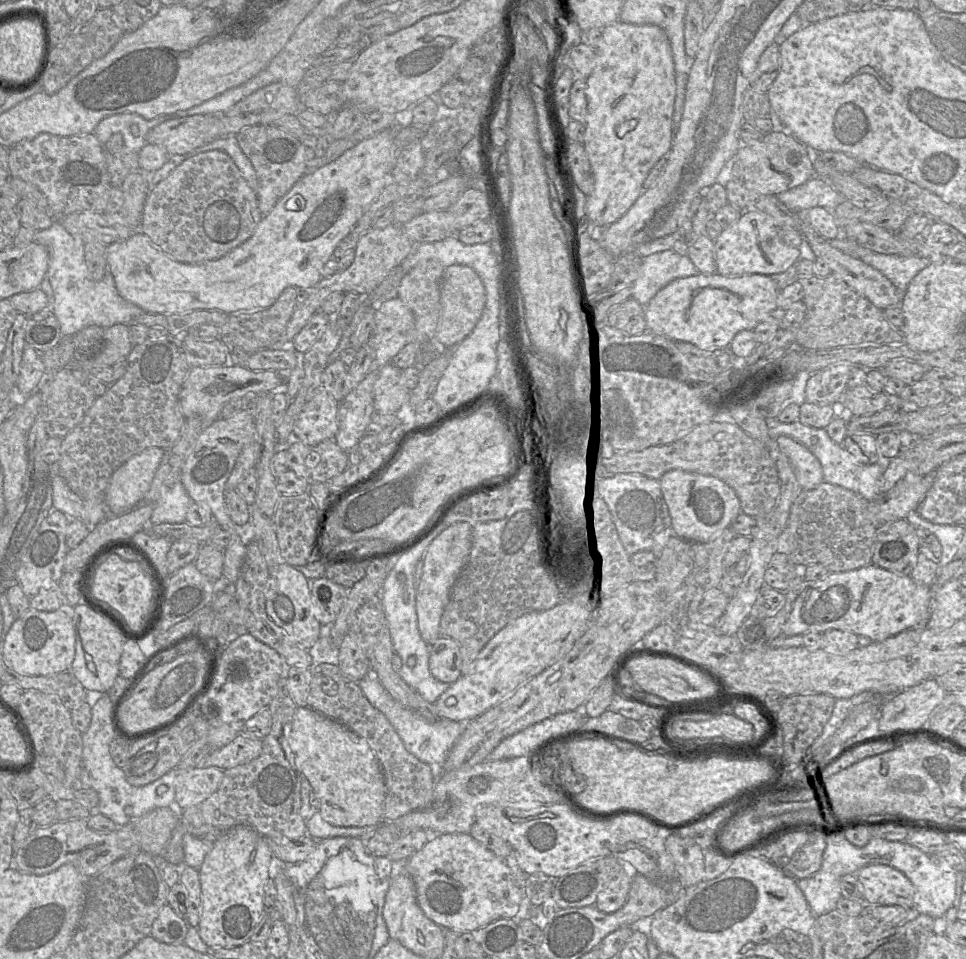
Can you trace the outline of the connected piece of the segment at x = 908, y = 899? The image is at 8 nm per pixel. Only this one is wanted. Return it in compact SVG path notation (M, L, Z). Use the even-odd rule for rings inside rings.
M875 864L859 869L854 875L861 885L865 904L900 905L913 909L915 888L910 879L901 871L887 865Z

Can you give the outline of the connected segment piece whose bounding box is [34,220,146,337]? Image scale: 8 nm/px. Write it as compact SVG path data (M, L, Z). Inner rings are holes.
M54 220L48 229L37 231L34 241L46 246L50 254L46 274L53 291L50 309L58 319L63 336L73 337L80 330L92 325L108 328L115 324L134 323L139 315L146 313L120 296L108 264L106 274L101 280L92 278L84 258L85 243L70 234L59 220Z

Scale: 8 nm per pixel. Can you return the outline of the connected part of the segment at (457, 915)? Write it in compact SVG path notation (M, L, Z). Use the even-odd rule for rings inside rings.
M469 832L432 833L425 846L404 862L404 868L415 882L420 908L445 930L472 932L499 919L514 919L524 899L523 887L516 883L504 860L482 846Z

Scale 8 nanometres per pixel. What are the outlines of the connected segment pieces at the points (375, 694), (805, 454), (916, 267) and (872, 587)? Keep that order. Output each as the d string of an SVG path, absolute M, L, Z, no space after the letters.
M371 670L366 677L356 682L371 705L383 713L391 723L409 753L424 763L443 765L454 744L462 735L466 723L448 719L440 719L437 722L425 720L392 698L373 676Z
M788 436L775 439L778 449L788 457L802 489L811 490L824 482L821 464L810 450Z
M872 250L860 259L885 275L903 294L916 274L930 263L924 257L881 254Z
M872 563L854 570L832 572L825 578L805 582L793 602L782 634L794 636L837 629L867 636L872 642L881 642L923 625L932 606L932 597L932 587Z

